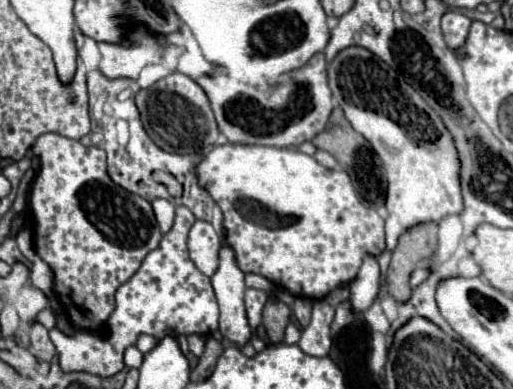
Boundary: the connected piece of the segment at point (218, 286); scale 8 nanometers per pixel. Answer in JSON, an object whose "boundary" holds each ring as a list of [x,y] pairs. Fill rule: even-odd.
{"boundary":[[[225,240],[219,258],[221,258],[219,268],[211,276],[221,312],[219,330],[225,336],[225,340],[243,346],[251,338],[251,328],[247,324],[245,304],[243,304],[243,292],[247,290],[245,272],[237,266],[235,252],[231,250],[231,246],[225,244]]]}

